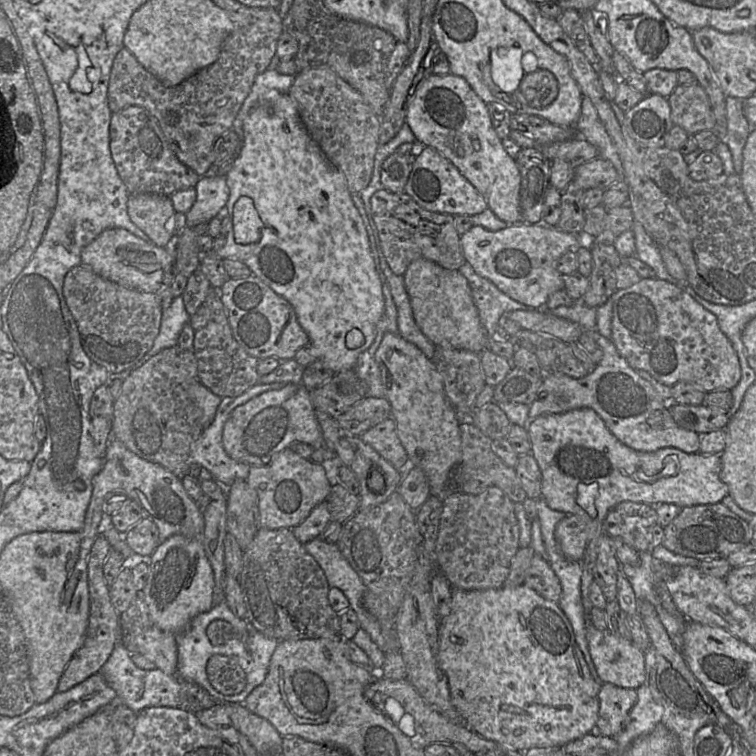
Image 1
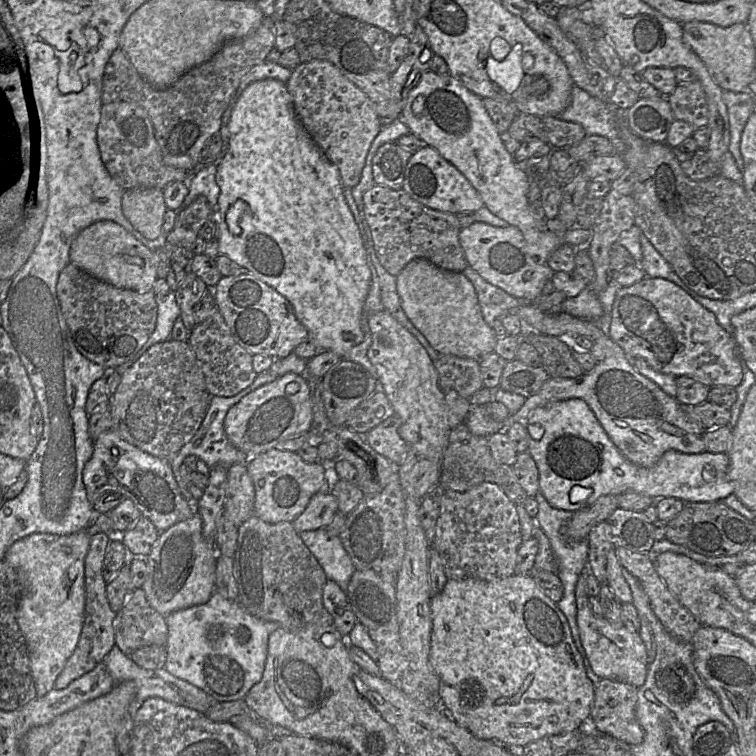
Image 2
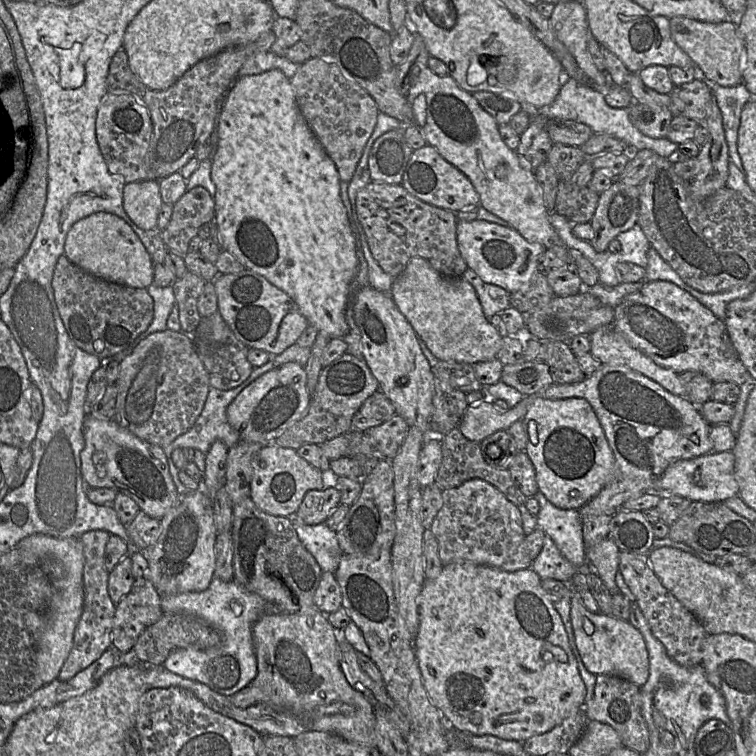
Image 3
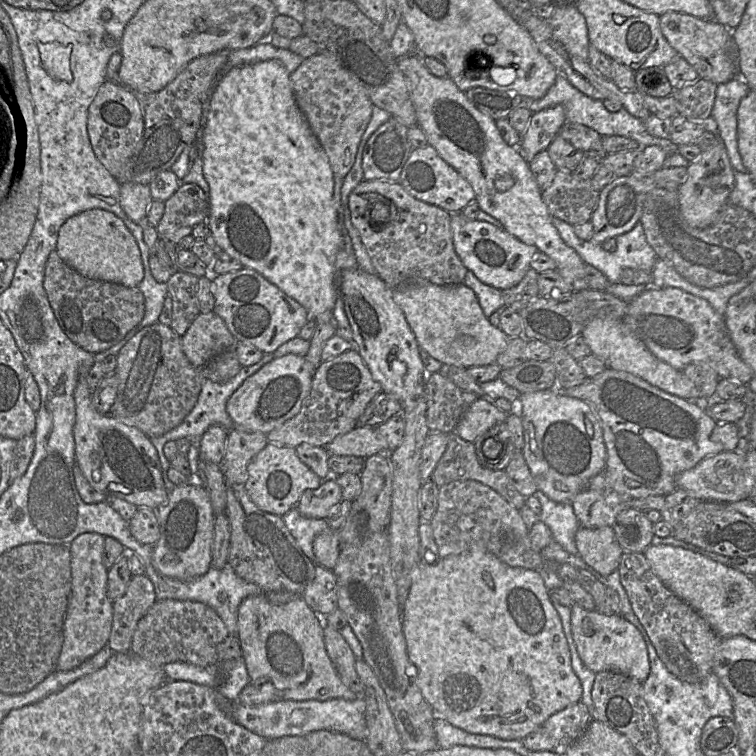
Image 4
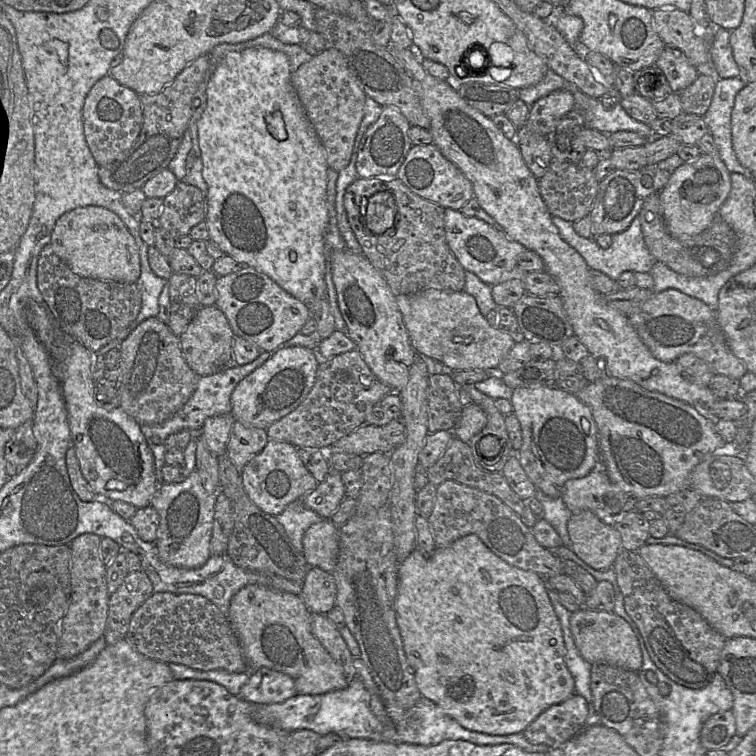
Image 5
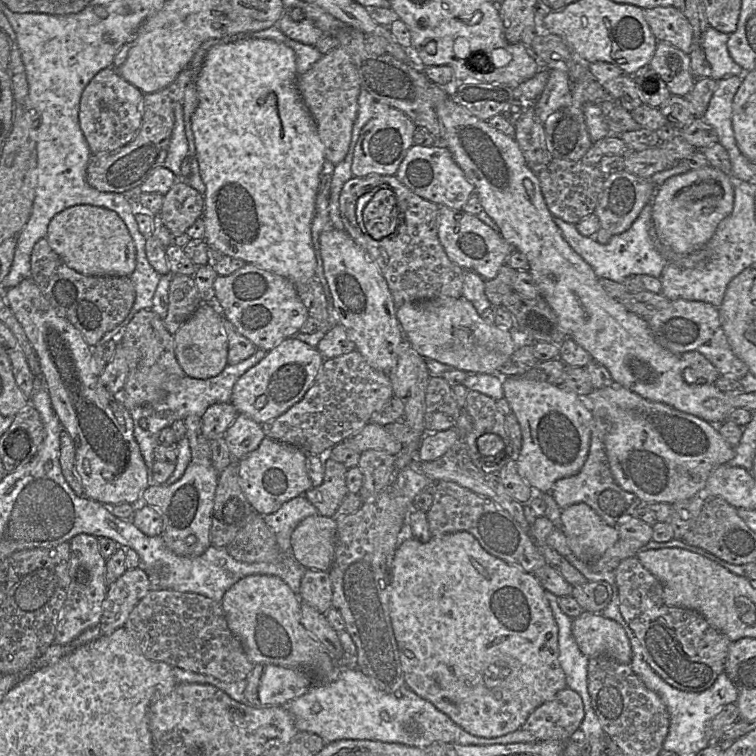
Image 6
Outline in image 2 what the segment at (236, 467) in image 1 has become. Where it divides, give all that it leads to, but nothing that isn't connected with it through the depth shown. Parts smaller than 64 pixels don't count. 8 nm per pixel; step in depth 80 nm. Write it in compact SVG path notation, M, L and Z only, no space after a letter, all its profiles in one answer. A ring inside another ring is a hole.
M268 369L262 373L257 374L255 380L250 386L243 389L241 392L232 397L211 396L209 399L205 417L199 429L195 433L191 441L186 443L178 452L178 454L174 457L174 459L169 462L169 465L172 464L174 468L179 468L184 463L184 459L191 454L196 456L198 459L204 461L209 468L212 468L214 466L223 466L225 468L228 468L234 464L247 465L250 457L248 457L244 452L235 448L229 442L224 431L224 419L228 410L233 405L238 403L245 395L256 390L264 384L272 382L276 378L276 373L273 373L270 369Z

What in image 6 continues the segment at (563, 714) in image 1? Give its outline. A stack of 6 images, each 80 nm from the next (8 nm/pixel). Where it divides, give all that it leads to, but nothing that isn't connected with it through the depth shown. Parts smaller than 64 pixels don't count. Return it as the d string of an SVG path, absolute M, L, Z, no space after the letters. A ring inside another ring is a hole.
M459 531L455 533L444 534L441 536L433 536L428 542L421 543L412 536L403 536L401 539L394 555L391 569L391 583L390 583L390 618L394 631L394 636L397 642L399 658L404 673L405 685L408 686L413 692L423 699L431 702L438 710L445 713L451 720L453 720L457 725L463 728L468 733L480 736L483 738L495 738L499 736L506 735L508 733L514 732L522 727L529 715L543 703L551 701L555 695L567 687L566 677L563 669L559 663L559 647L558 647L558 626L554 619L552 609L550 607L549 601L545 597L545 590L537 580L537 578L532 573L527 573L517 566L509 564L504 560L497 558L489 554L480 545L478 540L467 531Z

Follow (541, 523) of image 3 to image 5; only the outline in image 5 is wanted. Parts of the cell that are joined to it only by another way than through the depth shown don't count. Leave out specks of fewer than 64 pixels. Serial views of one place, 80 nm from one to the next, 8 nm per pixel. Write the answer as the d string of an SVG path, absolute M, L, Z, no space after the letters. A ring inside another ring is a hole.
M536 489L535 498L543 506L542 518L544 518L558 533L562 540L562 546L570 548L571 541L569 538L567 524L572 516L572 512L567 508L561 497L551 497Z

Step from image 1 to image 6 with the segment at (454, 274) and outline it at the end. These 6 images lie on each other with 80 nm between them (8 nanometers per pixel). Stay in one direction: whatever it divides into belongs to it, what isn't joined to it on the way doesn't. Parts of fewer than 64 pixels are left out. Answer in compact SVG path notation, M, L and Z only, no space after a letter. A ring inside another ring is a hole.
M463 296L408 302L396 310L404 338L424 358L468 373L495 374L519 347L520 332L486 323Z

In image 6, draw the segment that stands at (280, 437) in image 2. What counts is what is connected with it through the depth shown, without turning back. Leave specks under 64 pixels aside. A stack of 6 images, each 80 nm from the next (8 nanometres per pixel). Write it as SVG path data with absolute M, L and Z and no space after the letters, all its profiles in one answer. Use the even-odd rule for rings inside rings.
M295 337L284 339L237 380L231 403L238 413L245 414L256 422L269 422L303 398L316 379L323 361L324 358L316 347Z

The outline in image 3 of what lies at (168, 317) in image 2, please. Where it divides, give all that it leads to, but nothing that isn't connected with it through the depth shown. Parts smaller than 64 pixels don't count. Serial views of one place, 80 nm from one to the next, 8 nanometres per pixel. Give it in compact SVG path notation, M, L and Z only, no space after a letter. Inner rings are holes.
M152 283L146 290L153 299L153 319L147 330L133 342L133 346L154 332L166 330L167 319L176 303L171 286L159 287Z

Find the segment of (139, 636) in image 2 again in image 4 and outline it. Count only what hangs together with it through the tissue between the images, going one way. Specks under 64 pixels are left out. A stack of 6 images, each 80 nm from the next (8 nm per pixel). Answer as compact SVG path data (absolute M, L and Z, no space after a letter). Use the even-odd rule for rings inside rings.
M133 575L125 593L113 601L113 622L108 646L114 653L131 652L132 638L140 619L157 601L154 584L146 575Z

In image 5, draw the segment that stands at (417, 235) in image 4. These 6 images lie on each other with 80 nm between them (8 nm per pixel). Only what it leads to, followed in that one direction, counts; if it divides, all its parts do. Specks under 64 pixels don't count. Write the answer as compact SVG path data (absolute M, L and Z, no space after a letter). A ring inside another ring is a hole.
M359 177L345 190L344 207L348 222L355 237L362 248L363 255L381 273L391 292L397 296L401 294L415 294L427 289L445 291L463 291L465 285L465 269L450 250L445 233L444 210L442 206L411 192L397 177ZM380 191L393 194L397 205L395 225L382 235L373 234L366 225L360 222L360 204L363 197L370 198Z

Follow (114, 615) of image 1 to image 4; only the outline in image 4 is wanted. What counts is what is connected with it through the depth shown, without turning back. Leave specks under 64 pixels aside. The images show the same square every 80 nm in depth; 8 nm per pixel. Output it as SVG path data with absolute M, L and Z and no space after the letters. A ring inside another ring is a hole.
M87 532L69 544L72 589L63 623L63 644L56 670L73 670L108 645L113 622L113 601L107 595L108 569L103 563L104 541L105 536Z

